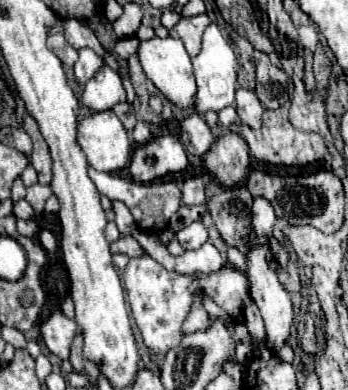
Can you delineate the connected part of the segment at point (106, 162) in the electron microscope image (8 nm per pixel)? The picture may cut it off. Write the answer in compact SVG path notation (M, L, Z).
M112 110L94 112L78 124L78 146L88 164L100 172L116 172L130 162L128 132Z

